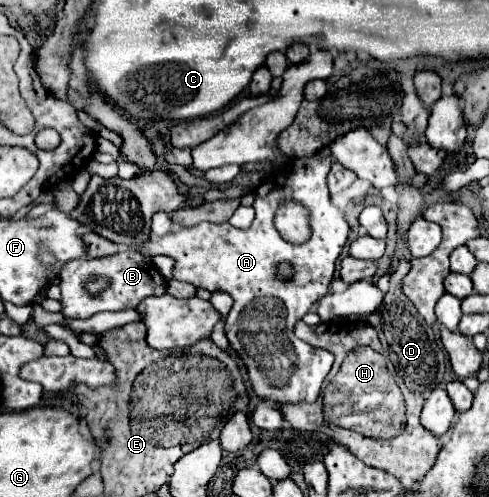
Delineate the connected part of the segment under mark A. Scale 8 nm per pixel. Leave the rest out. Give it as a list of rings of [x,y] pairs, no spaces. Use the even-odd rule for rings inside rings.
[[[316,151],[308,157],[290,159],[282,169],[270,171],[256,187],[256,219],[248,229],[238,229],[230,223],[216,225],[204,221],[194,227],[182,227],[168,233],[158,241],[146,241],[140,249],[140,253],[148,257],[172,257],[172,275],[180,281],[232,295],[234,305],[226,317],[226,337],[230,347],[244,359],[254,393],[264,399],[272,399],[278,405],[316,401],[334,363],[334,355],[330,351],[312,347],[294,335],[294,323],[310,311],[312,303],[328,293],[328,285],[336,271],[336,259],[342,253],[340,237],[334,231],[332,219],[344,219],[344,215],[332,205],[326,187],[330,165],[332,157]],[[284,197],[292,197],[294,201],[310,207],[312,239],[302,245],[282,241],[278,231],[272,227],[272,215],[278,201]],[[278,263],[292,265],[295,274],[290,281],[278,281]]]

